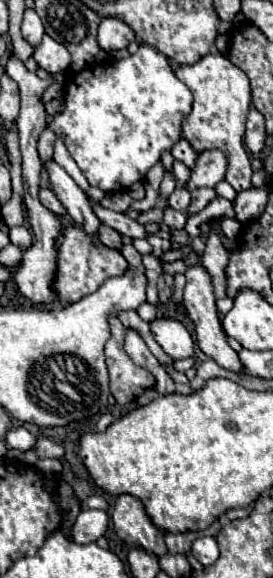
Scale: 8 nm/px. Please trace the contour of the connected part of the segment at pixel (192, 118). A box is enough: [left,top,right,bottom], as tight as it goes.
[176,52,254,192]

